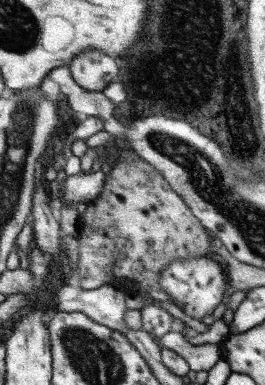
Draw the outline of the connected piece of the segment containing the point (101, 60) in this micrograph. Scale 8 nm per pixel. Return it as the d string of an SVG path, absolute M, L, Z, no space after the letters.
M100 50L82 52L69 66L74 80L89 92L103 92L120 70L116 60Z

